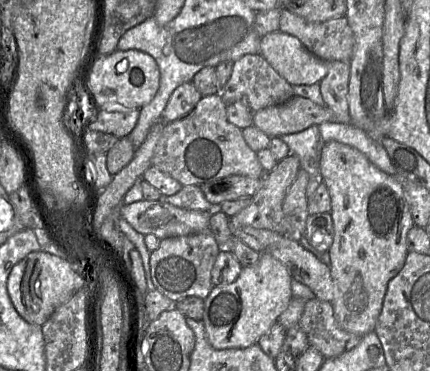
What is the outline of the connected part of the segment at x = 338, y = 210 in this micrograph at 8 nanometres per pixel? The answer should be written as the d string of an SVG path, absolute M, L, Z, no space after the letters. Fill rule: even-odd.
M336 141L321 146L320 176L328 188L333 220L333 243L328 250L334 286L332 306L338 325L345 331L363 337L375 331L388 282L403 268L408 253L407 234L414 226L409 205L399 183L373 165L357 149Z

